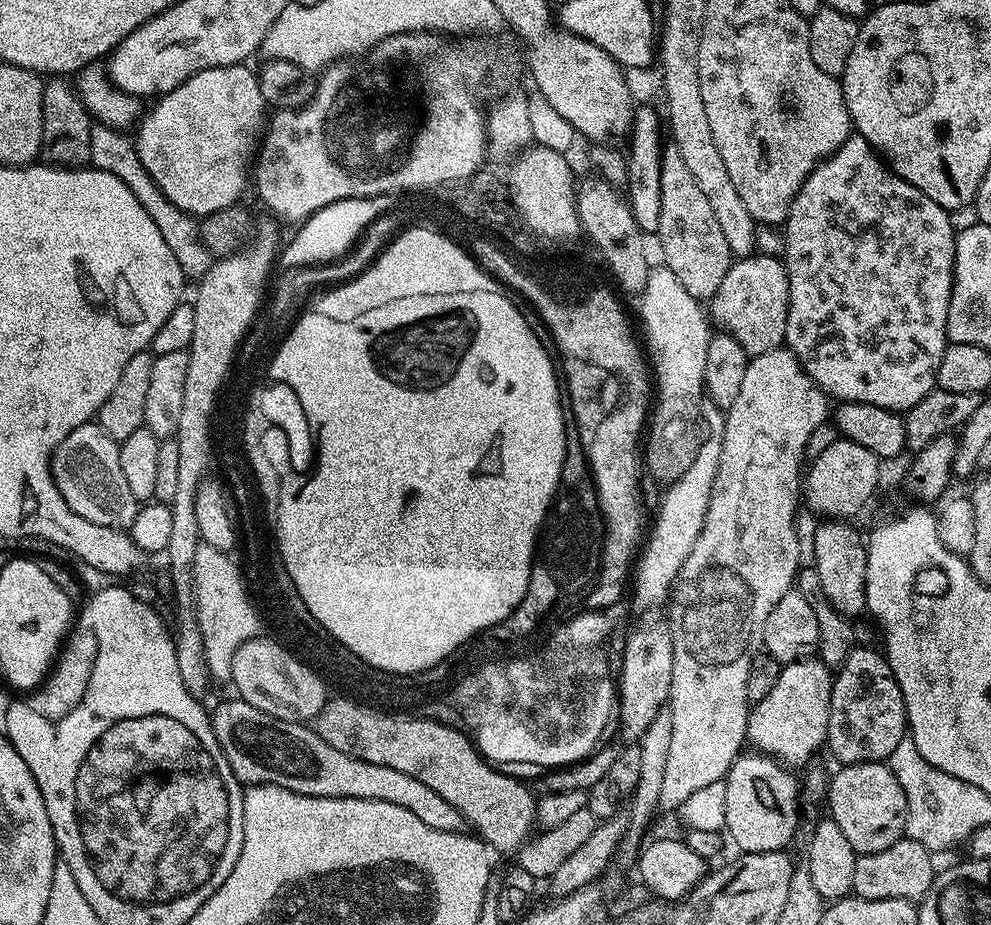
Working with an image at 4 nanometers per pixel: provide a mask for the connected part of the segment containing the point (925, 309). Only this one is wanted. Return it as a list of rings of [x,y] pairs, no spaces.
[[[853,134],[838,146],[819,166],[802,182],[798,194],[783,222],[784,252],[782,259],[788,279],[788,313],[786,314],[786,334],[784,344],[793,352],[804,372],[833,401],[866,402],[870,406],[882,406],[891,412],[901,414],[913,408],[926,394],[936,387],[938,366],[942,354],[950,343],[946,330],[946,314],[950,312],[950,294],[954,282],[954,258],[956,257],[956,231],[951,226],[949,209],[938,206],[934,198],[926,198],[918,186],[910,186],[901,176],[892,171],[879,152],[866,138]]]

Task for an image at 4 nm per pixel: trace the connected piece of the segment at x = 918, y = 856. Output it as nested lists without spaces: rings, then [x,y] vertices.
[[[907,838],[896,840],[886,850],[878,850],[874,854],[857,855],[854,862],[854,882],[852,891],[867,900],[911,900],[919,902],[930,890],[932,881],[936,879],[937,865],[932,865],[933,853],[929,852],[922,842],[914,842]]]

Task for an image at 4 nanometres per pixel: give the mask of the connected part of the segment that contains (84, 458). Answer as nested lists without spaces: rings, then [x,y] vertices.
[[[89,422],[78,426],[61,442],[52,454],[52,477],[66,500],[66,506],[74,510],[86,522],[94,522],[103,528],[119,528],[126,530],[134,522],[134,514],[138,514],[141,501],[134,498],[130,486],[126,483],[126,477],[122,471],[122,458],[120,457],[120,445],[117,440],[110,438],[106,430],[102,430],[99,423]]]

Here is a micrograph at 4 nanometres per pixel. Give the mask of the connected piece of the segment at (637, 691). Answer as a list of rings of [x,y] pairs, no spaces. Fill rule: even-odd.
[[[645,615],[644,625],[636,629],[633,627],[623,641],[624,661],[618,664],[618,716],[620,712],[620,736],[624,742],[640,741],[642,734],[646,734],[646,726],[650,726],[650,722],[654,722],[654,718],[665,711],[670,694],[670,682],[674,674],[672,631],[668,629],[668,621],[663,615],[655,616]]]

